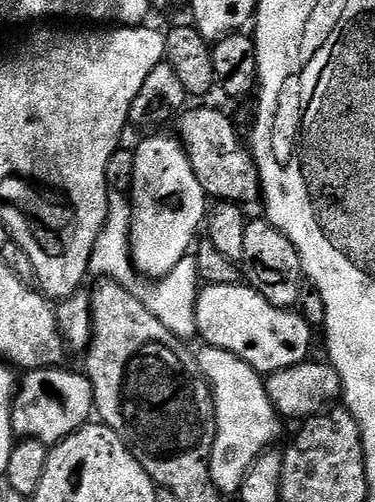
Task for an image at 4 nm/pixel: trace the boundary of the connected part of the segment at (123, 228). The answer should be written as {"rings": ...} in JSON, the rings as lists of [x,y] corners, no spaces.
{"rings":[[[112,196],[108,199],[108,219],[94,244],[94,252],[90,256],[89,271],[93,275],[112,278],[122,284],[122,288],[130,291],[137,289],[136,285],[141,282],[139,297],[174,332],[174,336],[185,340],[197,337],[196,332],[196,295],[202,286],[202,279],[198,272],[198,264],[195,257],[189,256],[178,260],[174,268],[164,278],[142,281],[141,275],[137,274],[132,265],[132,207],[129,199],[124,196]]]}

